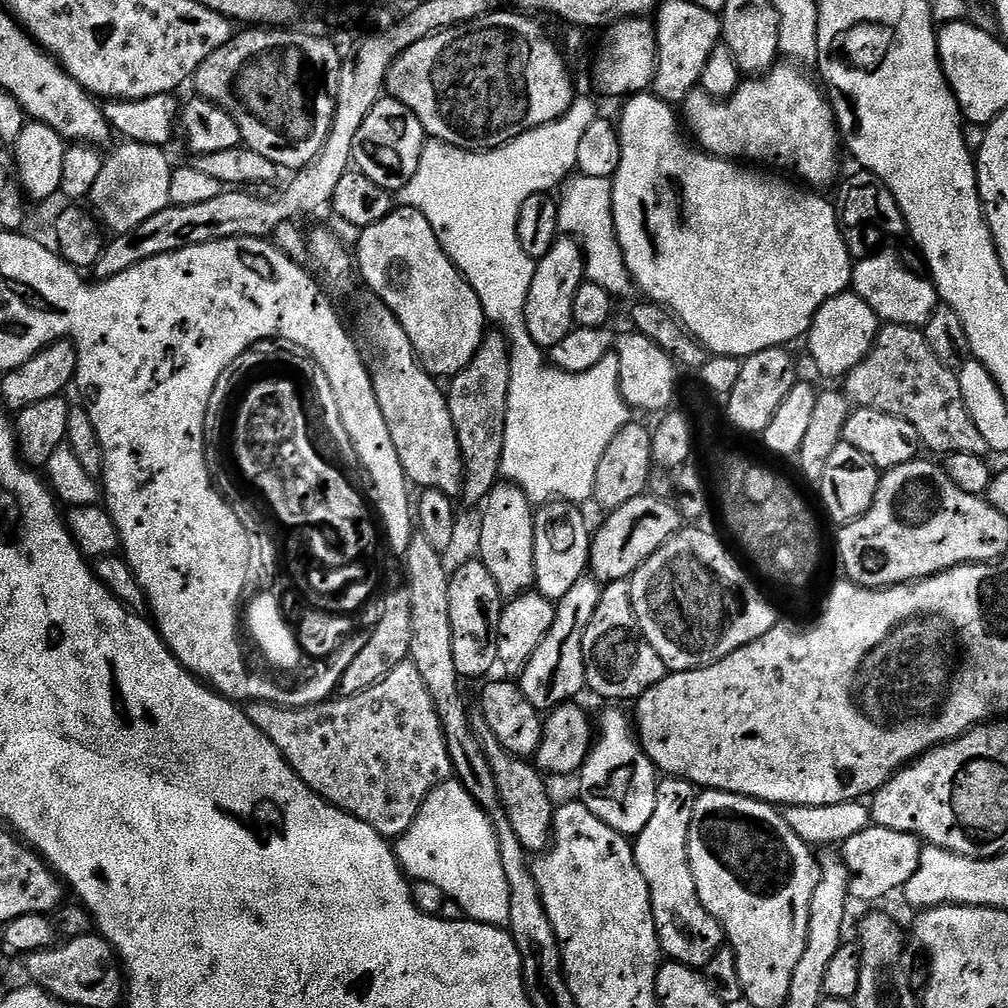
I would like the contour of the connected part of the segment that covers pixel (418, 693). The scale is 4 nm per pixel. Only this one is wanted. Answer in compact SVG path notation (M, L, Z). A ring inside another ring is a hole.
M411 659L404 660L398 666L394 666L394 670L390 670L390 674L386 674L374 686L370 686L365 692L360 692L356 696L340 696L309 708L283 708L275 702L253 700L247 705L246 711L248 720L254 722L254 726L258 726L258 730L262 730L262 734L266 734L266 738L270 738L270 742L274 742L274 746L278 746L284 761L294 770L294 774L298 774L298 778L302 778L302 782L306 782L306 786L310 786L310 790L314 790L335 808L357 816L362 822L366 822L366 826L374 826L374 830L378 830L378 834L382 834L386 838L399 838L406 830L410 830L410 822L414 822L422 802L426 802L426 798L436 787L446 780L453 779L454 776L450 754L446 750L446 742L438 722L438 714L427 694L422 694L418 666L414 666Z

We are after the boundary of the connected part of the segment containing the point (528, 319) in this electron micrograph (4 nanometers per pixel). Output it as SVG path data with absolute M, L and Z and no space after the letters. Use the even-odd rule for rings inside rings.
M560 238L541 260L536 261L534 282L530 282L530 294L526 298L524 325L542 350L550 350L574 327L574 294L585 283L584 249L571 238Z

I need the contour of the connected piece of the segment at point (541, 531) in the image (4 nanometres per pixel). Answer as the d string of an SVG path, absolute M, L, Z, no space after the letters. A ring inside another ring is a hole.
M550 500L535 509L536 529L534 530L534 574L535 591L547 600L559 602L566 593L589 571L588 559L592 553L593 533L588 532L581 509L575 504Z

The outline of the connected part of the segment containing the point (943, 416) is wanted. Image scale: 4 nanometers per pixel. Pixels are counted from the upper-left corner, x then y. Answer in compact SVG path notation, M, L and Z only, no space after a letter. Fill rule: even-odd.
M885 323L878 335L876 344L870 354L854 370L850 370L842 380L842 391L856 408L873 408L882 414L900 416L914 430L918 430L918 438L925 449L940 452L944 456L950 454L974 454L987 457L989 455L982 433L974 422L970 422L970 414L966 410L966 402L962 402L962 386L960 377L953 369L942 366L938 362L934 350L926 342L923 331L901 324Z

